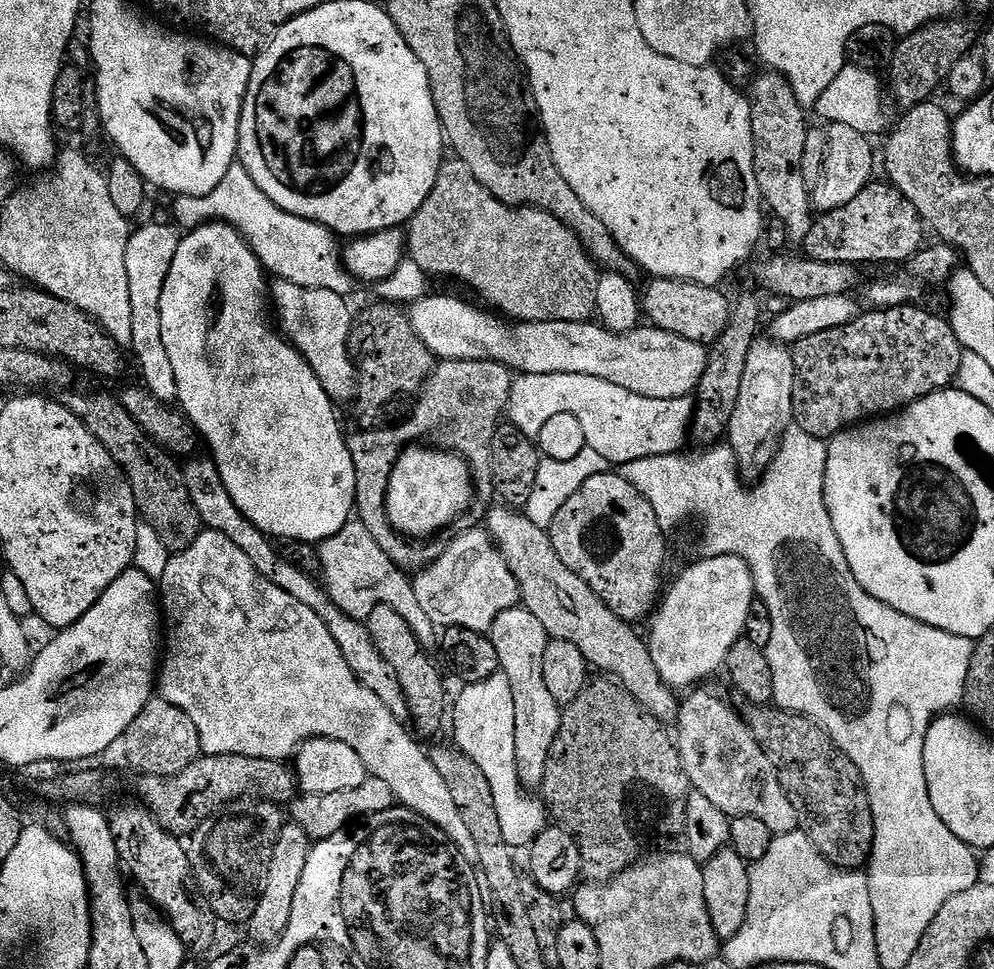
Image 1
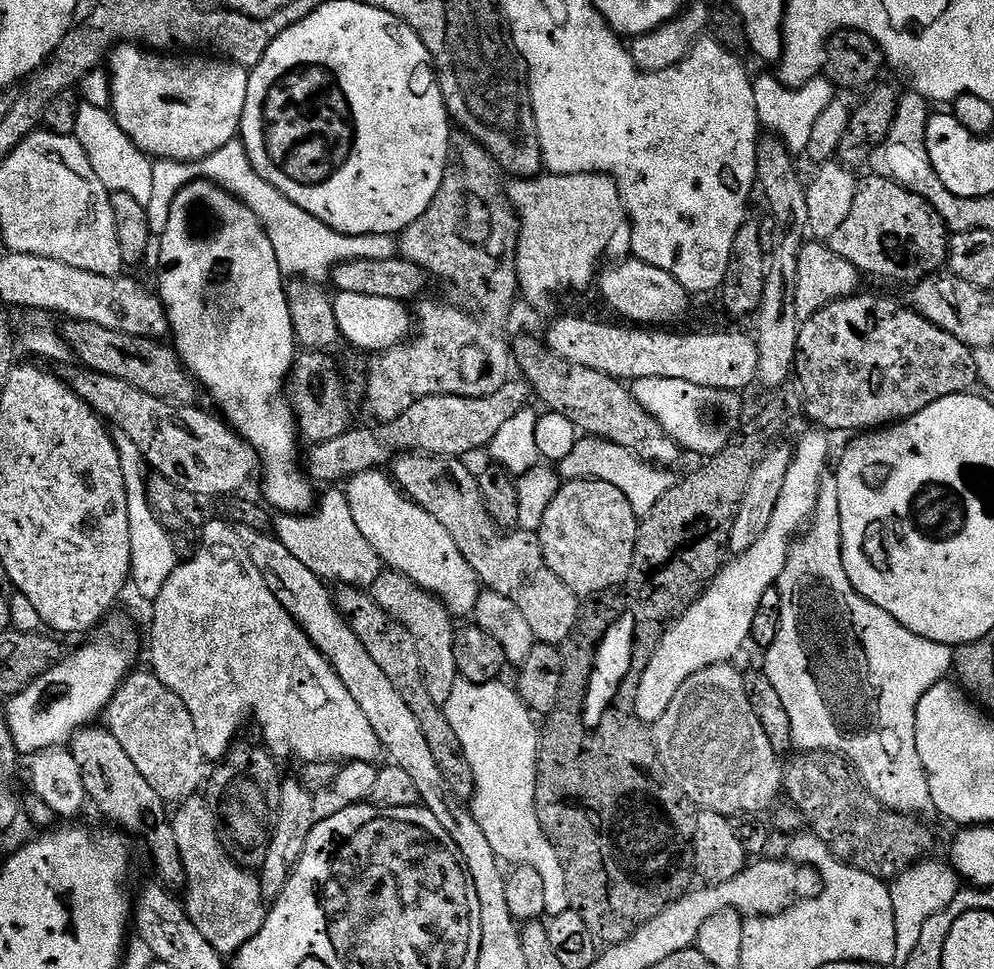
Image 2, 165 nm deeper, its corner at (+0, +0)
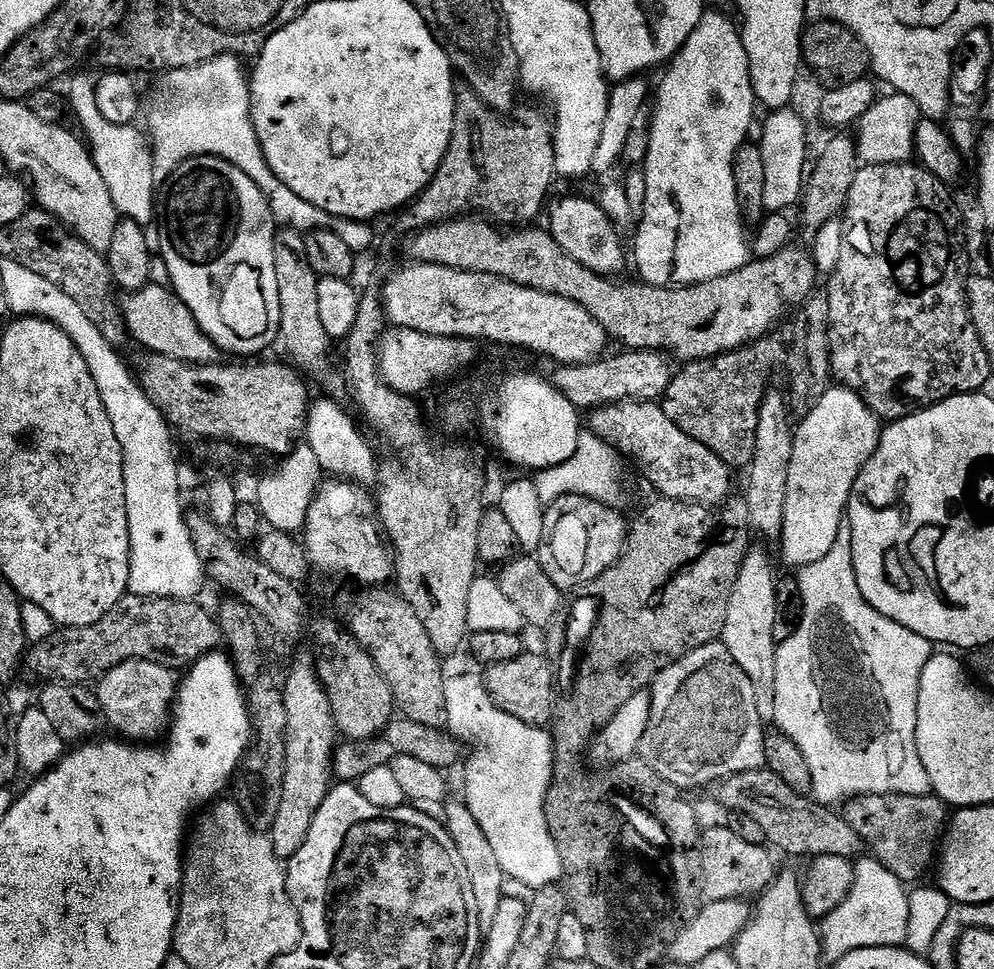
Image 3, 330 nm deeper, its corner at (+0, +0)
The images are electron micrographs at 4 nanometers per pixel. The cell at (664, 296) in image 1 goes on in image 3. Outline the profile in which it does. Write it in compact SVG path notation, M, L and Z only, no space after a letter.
M564 196L561 200L554 200L546 208L546 220L548 216L546 228L552 233L552 240L558 242L558 246L562 250L566 250L566 254L570 254L570 258L574 258L574 262L582 262L582 266L594 270L600 276L612 278L615 277L615 272L622 271L624 268L624 244L616 234L618 232L617 225L612 223L612 219L605 214L599 203L595 199L582 200L578 196Z

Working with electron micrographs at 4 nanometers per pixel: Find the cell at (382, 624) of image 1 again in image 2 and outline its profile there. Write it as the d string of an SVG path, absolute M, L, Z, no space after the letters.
M395 570L381 571L380 576L372 583L370 595L380 608L385 608L395 620L410 634L415 636L418 646L418 658L422 658L422 674L426 682L426 690L430 690L430 698L443 706L454 691L458 679L454 662L454 642L457 629L452 628L454 617L439 598L424 588L418 587L410 578Z

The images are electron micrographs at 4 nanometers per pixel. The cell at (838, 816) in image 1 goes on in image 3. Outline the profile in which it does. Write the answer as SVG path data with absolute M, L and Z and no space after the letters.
M929 794L927 796L858 796L847 801L848 809L842 812L849 826L860 835L864 841L864 847L870 853L879 867L890 870L905 882L920 882L924 876L924 871L928 867L933 867L938 856L938 845L946 831L946 825L950 820L950 808L939 796Z

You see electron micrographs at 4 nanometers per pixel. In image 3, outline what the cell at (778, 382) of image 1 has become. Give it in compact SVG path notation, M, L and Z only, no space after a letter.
M749 551L744 557L738 582L730 594L730 606L726 610L726 622L722 633L722 643L730 650L730 658L742 666L742 674L750 678L754 686L756 709L761 717L772 716L774 706L774 682L776 681L776 649L774 638L774 602L776 601L777 573L772 573L772 560L764 552Z

